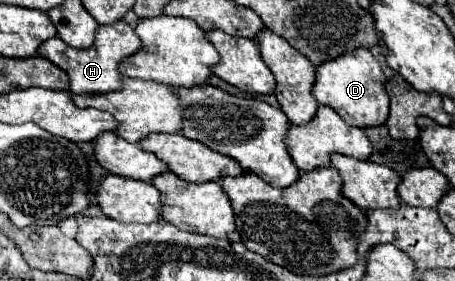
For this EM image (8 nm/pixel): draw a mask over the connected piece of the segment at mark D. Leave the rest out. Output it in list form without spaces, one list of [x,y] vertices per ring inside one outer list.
[[[358,49],[340,59],[322,63],[316,71],[316,83],[312,95],[320,105],[332,107],[346,123],[366,129],[372,125],[382,125],[388,119],[390,97],[386,91],[386,79],[378,59],[368,49]]]

